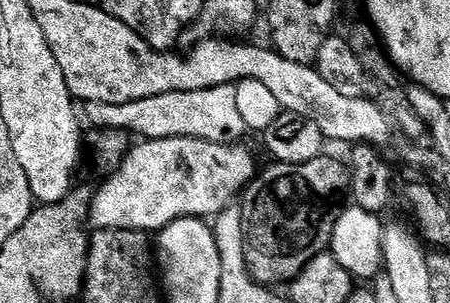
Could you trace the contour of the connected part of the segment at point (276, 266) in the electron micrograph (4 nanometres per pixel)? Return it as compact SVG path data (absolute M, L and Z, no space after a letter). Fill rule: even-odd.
M329 156L302 165L270 164L270 169L260 170L244 190L239 208L245 266L258 285L278 287L294 281L311 259L330 248L333 228L350 196L351 169L346 162L344 165Z

